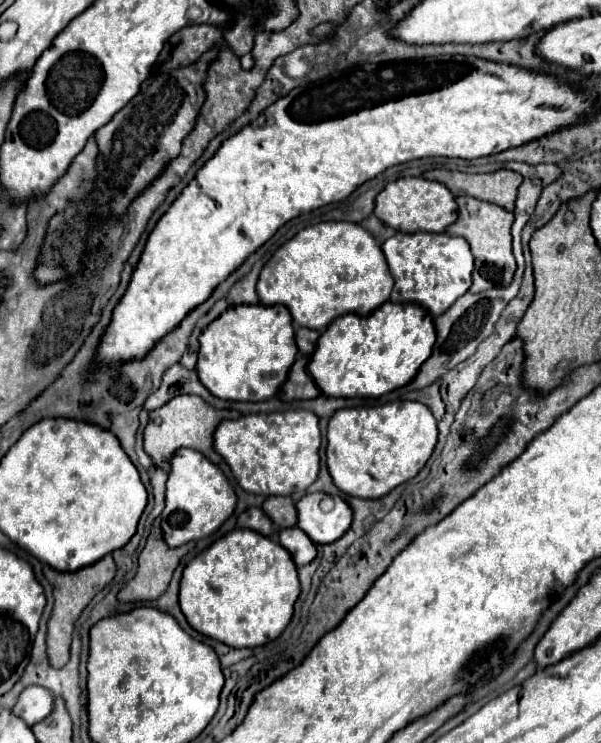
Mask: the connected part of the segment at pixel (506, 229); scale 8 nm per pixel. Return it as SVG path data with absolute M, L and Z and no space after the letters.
M463 195L455 199L459 205L459 219L447 229L449 235L457 235L467 239L471 245L471 253L475 257L475 271L473 271L473 285L471 291L487 291L493 287L507 287L513 281L513 273L517 269L515 257L511 251L511 225L515 215L501 209L499 205L479 201L475 197Z

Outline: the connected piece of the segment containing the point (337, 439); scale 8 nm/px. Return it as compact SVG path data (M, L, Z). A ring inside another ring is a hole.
M419 401L339 409L327 427L327 469L339 491L359 499L379 499L415 477L431 457L435 443L435 417Z

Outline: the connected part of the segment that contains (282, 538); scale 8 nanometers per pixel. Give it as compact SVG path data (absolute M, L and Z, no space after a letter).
M289 527L279 533L279 543L291 553L293 561L297 567L303 567L313 561L315 557L315 543L299 529L299 527Z

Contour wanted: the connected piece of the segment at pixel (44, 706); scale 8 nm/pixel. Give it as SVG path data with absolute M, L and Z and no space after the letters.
M29 685L19 695L19 701L13 707L13 713L31 727L41 719L45 719L51 713L51 709L53 709L53 695L49 695L49 691L45 691L43 687Z

